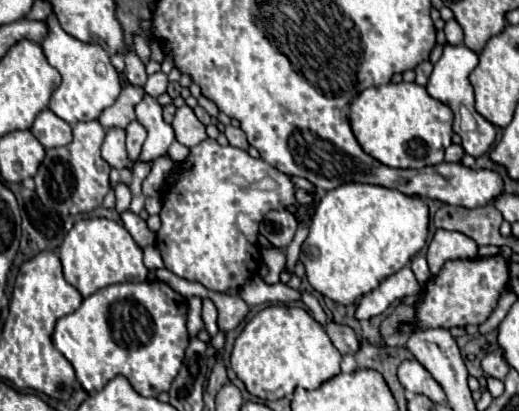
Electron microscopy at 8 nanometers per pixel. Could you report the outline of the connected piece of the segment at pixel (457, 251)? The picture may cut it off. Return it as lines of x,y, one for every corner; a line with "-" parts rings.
438,229
428,245
426,259
430,271
436,275
444,261
448,259
474,259
478,253
478,245
474,239
458,233
458,231
446,231

